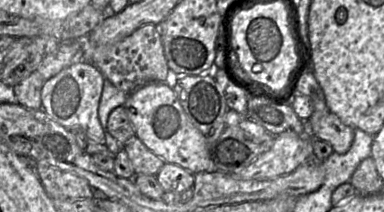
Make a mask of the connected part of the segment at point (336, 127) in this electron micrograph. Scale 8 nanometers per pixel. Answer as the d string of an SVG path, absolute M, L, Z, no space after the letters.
M328 113L326 116L324 116L314 124L312 123L311 117L310 117L306 121L306 123L308 125L308 132L313 137L329 142L332 145L334 152L337 152L338 154L344 154L348 152L348 150L350 149L354 141L355 129L352 128L351 126L344 124L339 119L339 117L333 113Z

